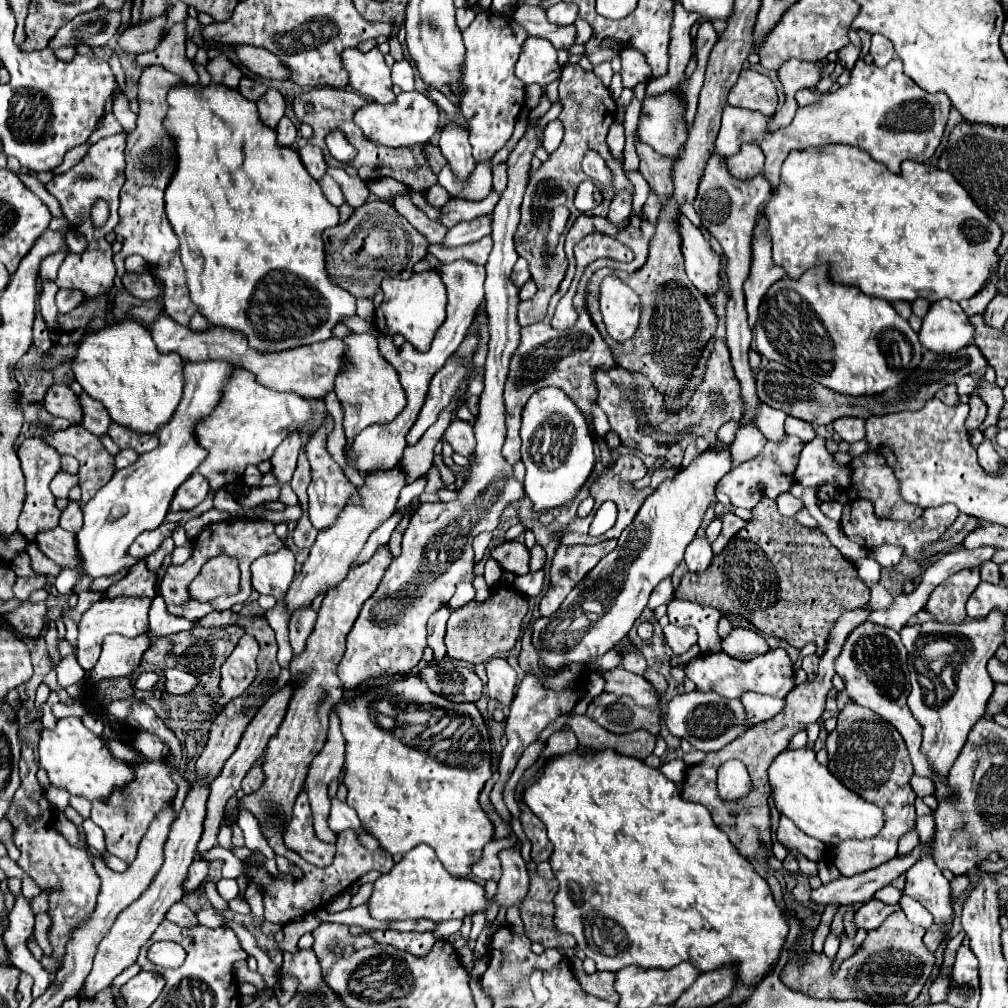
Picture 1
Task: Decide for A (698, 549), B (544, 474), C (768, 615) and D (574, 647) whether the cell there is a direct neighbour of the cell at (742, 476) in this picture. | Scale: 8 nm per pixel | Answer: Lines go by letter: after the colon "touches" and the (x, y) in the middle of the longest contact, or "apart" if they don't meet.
A: apart
B: apart
C: touches (760, 497)
D: touches (721, 478)

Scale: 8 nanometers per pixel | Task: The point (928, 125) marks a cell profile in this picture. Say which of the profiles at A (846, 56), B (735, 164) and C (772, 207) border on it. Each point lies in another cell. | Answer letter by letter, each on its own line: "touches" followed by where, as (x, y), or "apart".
A: touches (855, 64)
B: touches (758, 146)
C: touches (848, 146)

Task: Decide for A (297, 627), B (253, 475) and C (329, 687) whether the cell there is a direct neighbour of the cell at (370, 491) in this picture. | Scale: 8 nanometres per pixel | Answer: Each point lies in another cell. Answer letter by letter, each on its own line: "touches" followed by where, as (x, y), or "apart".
A: touches (300, 610)
B: apart
C: touches (339, 582)

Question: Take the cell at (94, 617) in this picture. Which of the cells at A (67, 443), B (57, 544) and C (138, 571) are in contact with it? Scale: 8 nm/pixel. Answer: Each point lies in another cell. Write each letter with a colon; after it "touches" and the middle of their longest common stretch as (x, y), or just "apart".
A: apart
B: apart
C: touches (129, 595)

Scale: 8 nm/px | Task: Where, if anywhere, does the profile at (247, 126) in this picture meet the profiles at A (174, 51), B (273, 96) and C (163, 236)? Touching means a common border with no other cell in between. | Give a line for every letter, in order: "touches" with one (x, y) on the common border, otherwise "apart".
A: touches (190, 84)
B: touches (260, 119)
C: touches (164, 197)

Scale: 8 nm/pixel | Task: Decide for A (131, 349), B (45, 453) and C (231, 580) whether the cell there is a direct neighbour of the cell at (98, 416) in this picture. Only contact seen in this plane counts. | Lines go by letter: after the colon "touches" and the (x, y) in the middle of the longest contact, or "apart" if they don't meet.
A: touches (101, 403)
B: apart
C: apart

